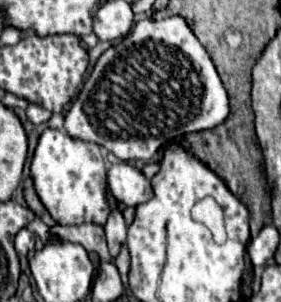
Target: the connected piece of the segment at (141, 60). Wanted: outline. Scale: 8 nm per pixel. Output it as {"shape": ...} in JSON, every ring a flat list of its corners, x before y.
{"shape":[[170,16,170,18,162,18,162,20,148,20,148,22,136,22,136,28,130,30,130,34,118,42,116,46,110,46,96,62,96,66,92,68,88,80,84,82,84,88,80,90,76,102,70,106,68,114,66,114,66,120,64,120,64,128,66,132,72,136,72,138,78,138,78,140,86,140,86,142,94,142,98,146,104,146,106,150,114,152,116,158,120,160,150,160,162,146,182,138,184,134,192,134,192,132,202,132,202,130,210,130,210,128,216,128,218,124,222,124,228,116,228,96,226,96,226,90,220,82,220,76,208,56,208,52,204,50,204,46,198,42,198,38,192,34,192,30,188,28,188,24,184,22,184,18,180,16]]}

